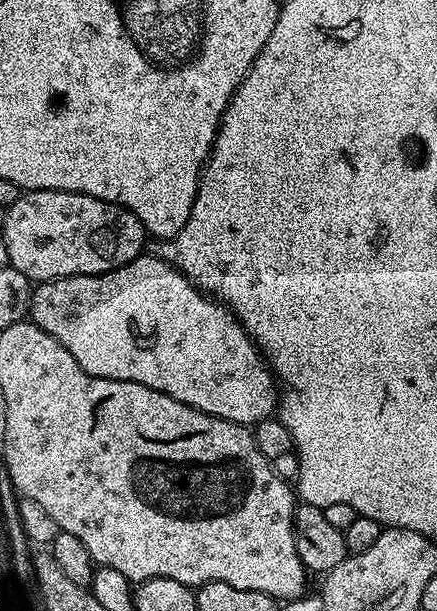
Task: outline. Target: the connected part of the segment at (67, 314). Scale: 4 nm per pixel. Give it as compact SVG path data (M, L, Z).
M143 253L136 256L132 262L106 271L103 275L73 275L63 279L49 279L46 283L37 284L30 296L29 318L37 327L44 329L44 333L56 337L56 341L60 341L60 345L64 345L64 349L68 349L68 353L72 353L72 357L76 357L76 365L80 365L80 369L84 369L84 373L88 373L92 377L148 385L148 389L156 389L192 409L200 409L212 417L220 417L233 423L253 425L262 419L271 418L278 406L280 388L274 378L274 372L270 370L269 363L266 362L249 333L243 329L238 318L234 316L233 311L226 304L219 303L217 299L199 291L194 284L186 280L185 275L181 275L175 269L172 263L167 263L157 254L154 255Z

